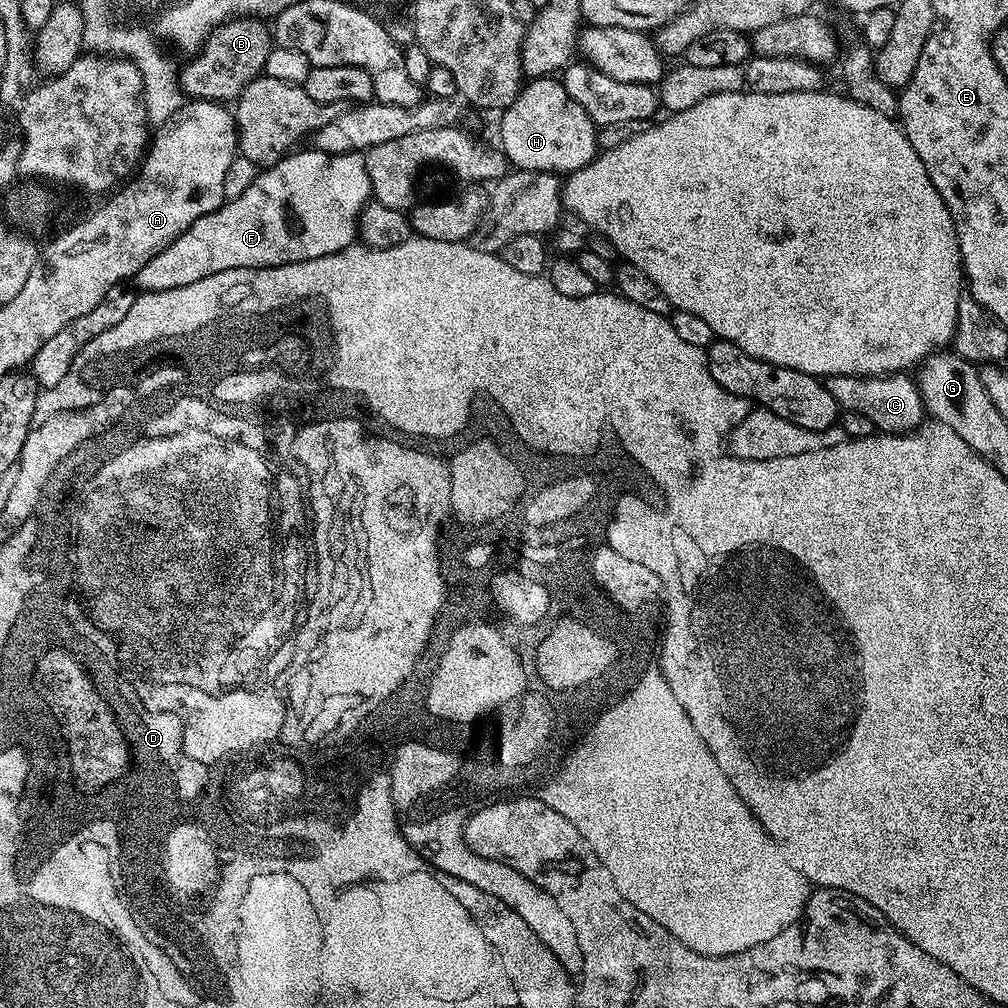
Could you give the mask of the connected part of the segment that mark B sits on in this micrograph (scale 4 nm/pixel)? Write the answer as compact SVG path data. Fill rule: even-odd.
M233 18L218 25L189 59L193 60L179 69L178 79L183 95L192 100L235 101L247 84L261 76L273 47L274 37L263 19Z

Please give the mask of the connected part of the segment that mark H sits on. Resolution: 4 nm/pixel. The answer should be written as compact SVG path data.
M532 78L521 87L510 107L503 109L500 120L499 147L508 158L509 165L526 172L554 172L571 174L582 170L598 155L598 128L592 120L566 94L563 83L556 78Z

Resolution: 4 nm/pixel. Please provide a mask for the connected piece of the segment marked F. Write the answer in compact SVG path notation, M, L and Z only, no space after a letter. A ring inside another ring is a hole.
M317 150L293 151L272 167L257 171L242 198L234 198L215 208L210 214L198 218L166 250L162 250L134 277L140 292L174 290L178 286L190 286L190 282L207 280L210 274L235 268L273 268L283 264L306 262L310 258L322 258L326 254L351 248L358 240L358 221L364 208L370 203L372 187L364 156L360 152L332 155Z

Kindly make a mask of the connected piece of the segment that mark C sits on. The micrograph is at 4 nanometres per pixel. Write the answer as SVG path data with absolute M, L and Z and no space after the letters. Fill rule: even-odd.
M893 374L890 376L830 376L827 377L826 383L828 385L828 389L830 390L830 394L834 394L834 398L836 399L836 403L840 405L841 409L845 413L847 412L853 412L856 416L865 416L866 419L869 420L870 423L873 424L873 429L879 430L881 433L884 434L911 434L917 429L921 427L925 423L926 420L926 413L924 411L924 400L922 397L920 397L920 390L917 384L917 381L915 379L911 380L911 375L908 374Z

